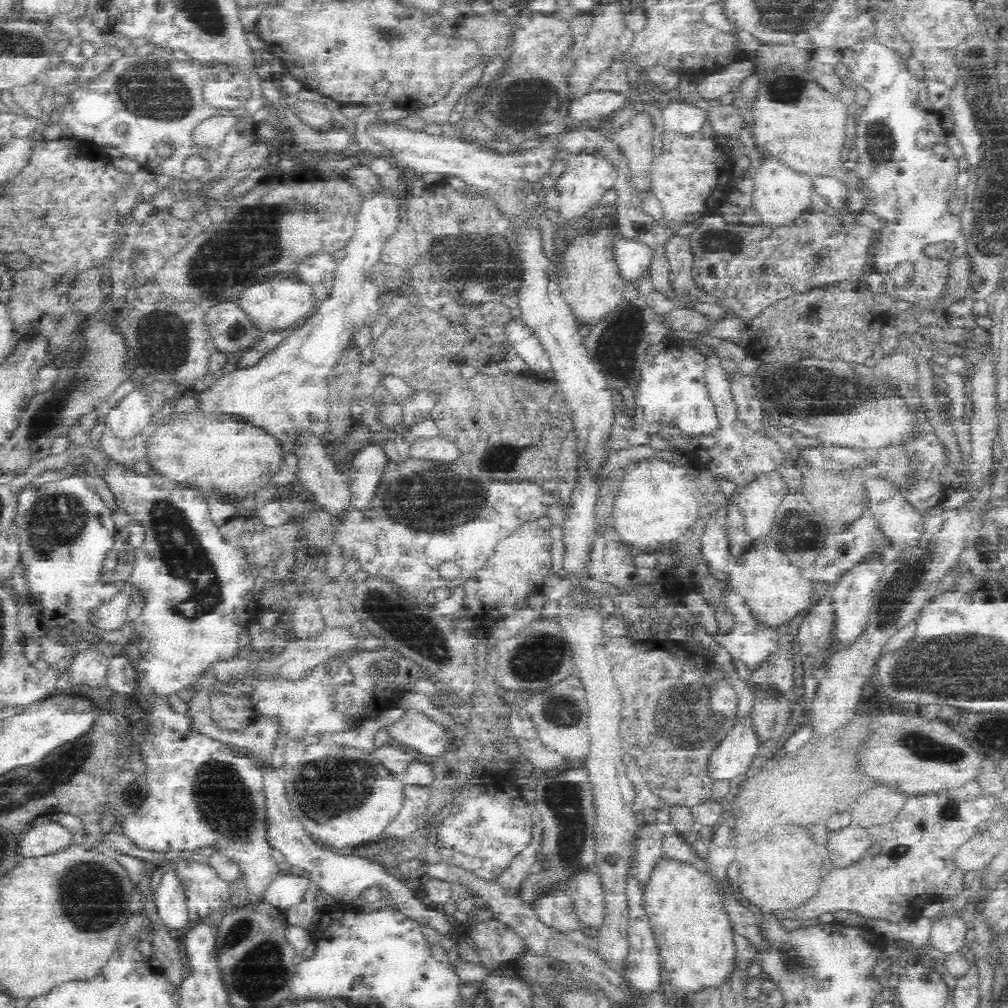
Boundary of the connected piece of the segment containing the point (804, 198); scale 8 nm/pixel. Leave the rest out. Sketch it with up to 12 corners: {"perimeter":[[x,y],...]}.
{"perimeter":[[763,156],[752,206],[763,228],[811,210],[812,180]]}

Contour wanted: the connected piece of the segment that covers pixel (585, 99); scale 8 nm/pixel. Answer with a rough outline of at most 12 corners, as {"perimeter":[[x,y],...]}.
{"perimeter":[[592,89],[571,99],[564,119],[573,125],[612,116],[627,95]]}

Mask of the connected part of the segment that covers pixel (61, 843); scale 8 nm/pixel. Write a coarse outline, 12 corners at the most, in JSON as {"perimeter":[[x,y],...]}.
{"perimeter":[[56,822],[29,827],[17,838],[19,858],[56,854],[72,833]]}

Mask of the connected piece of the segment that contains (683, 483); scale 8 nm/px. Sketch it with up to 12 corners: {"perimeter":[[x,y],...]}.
{"perimeter":[[652,457],[627,468],[612,510],[620,543],[650,554],[699,510],[697,475]]}

